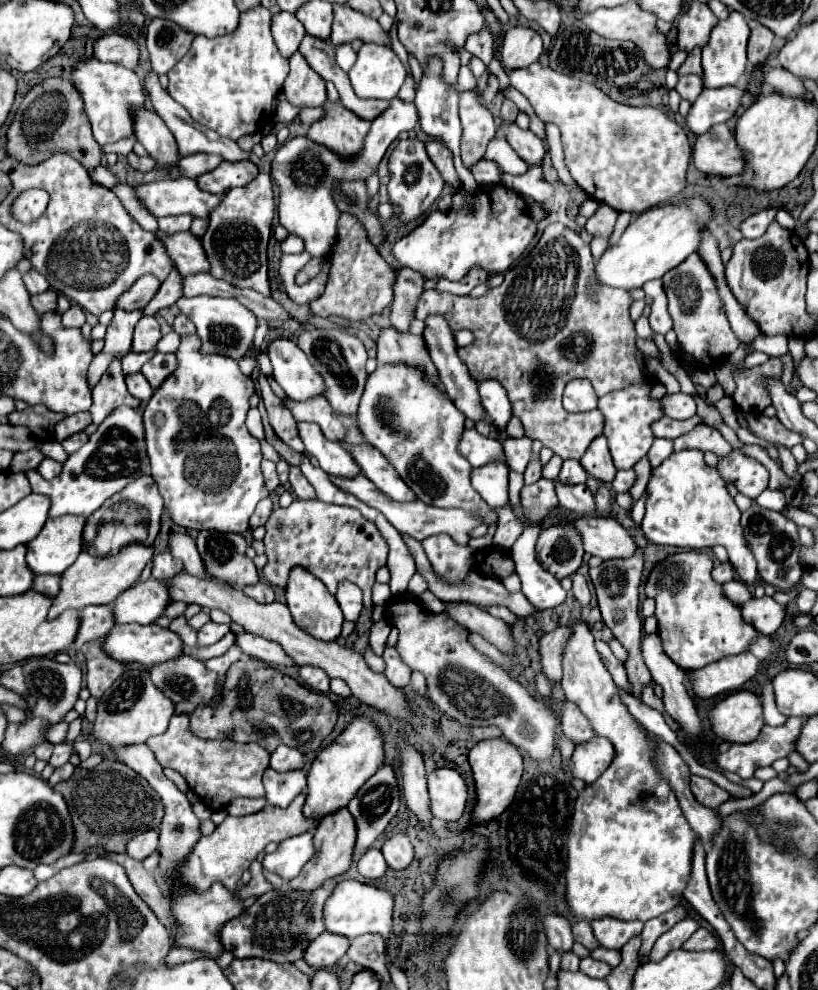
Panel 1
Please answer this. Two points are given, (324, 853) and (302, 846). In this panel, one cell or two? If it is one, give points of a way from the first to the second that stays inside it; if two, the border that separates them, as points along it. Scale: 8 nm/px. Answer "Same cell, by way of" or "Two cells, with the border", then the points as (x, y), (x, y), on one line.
Two cells, with the border (287, 882), (296, 878), (301, 873), (303, 866), (315, 855), (315, 847), (313, 846), (314, 829)

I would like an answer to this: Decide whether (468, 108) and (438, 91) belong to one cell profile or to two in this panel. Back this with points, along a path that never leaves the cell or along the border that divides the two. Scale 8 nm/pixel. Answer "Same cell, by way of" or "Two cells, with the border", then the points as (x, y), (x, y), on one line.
Two cells, with the border (471, 89), (460, 95), (458, 109), (461, 126), (463, 127), (461, 158), (463, 159), (463, 166), (471, 171)

